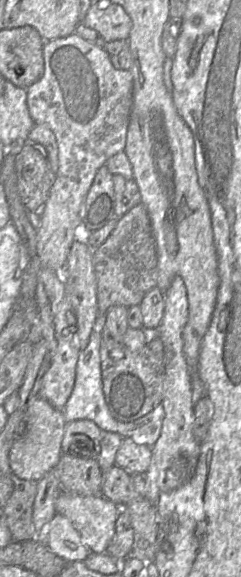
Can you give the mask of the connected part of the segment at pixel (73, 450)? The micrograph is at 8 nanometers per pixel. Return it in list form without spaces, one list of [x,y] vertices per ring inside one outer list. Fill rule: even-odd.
[[[91,420],[67,422],[62,440],[62,453],[97,460],[102,430]]]

